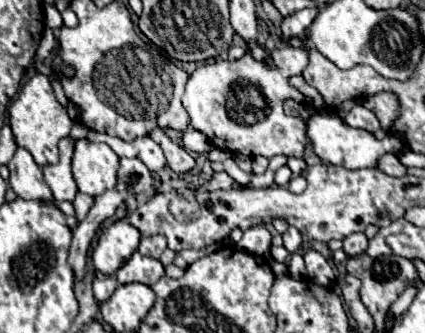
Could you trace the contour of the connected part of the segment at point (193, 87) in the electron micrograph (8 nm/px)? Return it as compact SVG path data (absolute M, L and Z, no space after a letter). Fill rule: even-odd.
M308 44L302 48L294 48L294 46L278 48L270 54L270 58L274 62L274 70L270 70L268 66L262 66L262 62L254 62L254 58L250 58L250 54L246 54L242 60L236 60L236 62L202 64L200 68L194 70L194 74L188 80L188 92L184 94L186 110L192 118L192 128L206 134L216 148L240 152L250 158L252 156L272 158L276 154L302 158L304 148L308 144L306 122L296 116L286 116L282 110L282 104L286 98L294 98L296 102L308 102L296 88L292 88L288 84L290 76L302 74L302 70L308 66ZM238 80L240 80L240 84L250 84L250 80L252 80L252 84L258 84L260 92L264 92L268 112L262 120L258 120L254 124L236 124L228 116L226 98L228 98L232 84Z

